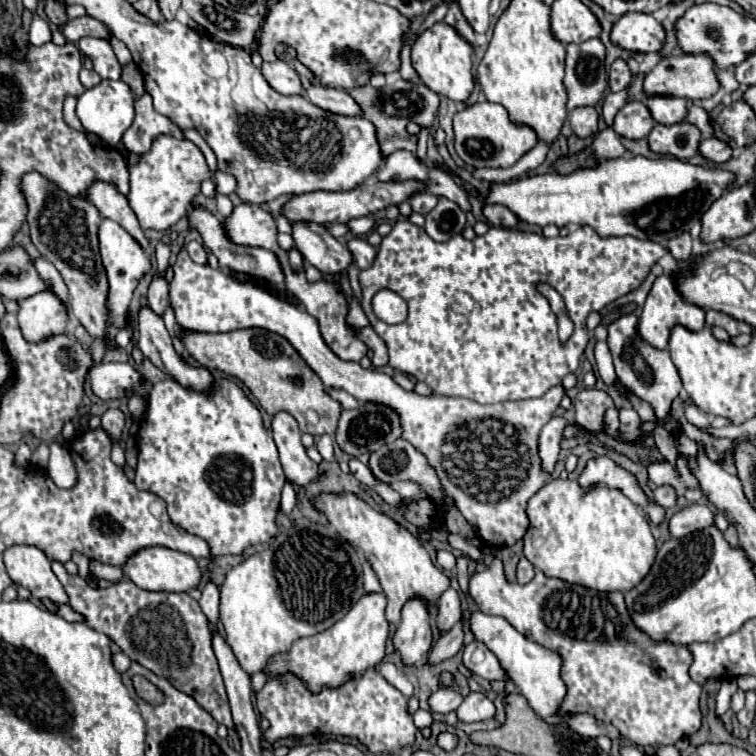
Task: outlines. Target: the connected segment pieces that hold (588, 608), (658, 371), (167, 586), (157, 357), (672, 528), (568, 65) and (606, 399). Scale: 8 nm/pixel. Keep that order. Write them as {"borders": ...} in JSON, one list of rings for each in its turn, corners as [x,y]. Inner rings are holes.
{"borders":[[[[493,554],[491,566],[471,576],[469,594],[481,612],[505,618],[517,632],[561,656],[561,678],[567,686],[567,694],[559,704],[559,714],[593,714],[597,720],[611,722],[621,732],[621,738],[641,748],[675,744],[677,740],[687,738],[701,728],[701,686],[689,676],[689,650],[685,646],[675,646],[673,642],[651,642],[651,638],[647,638],[647,634],[643,634],[643,630],[631,622],[623,592],[589,590],[585,586],[549,578],[541,570],[535,572],[535,578],[527,586],[517,582],[511,584],[505,580],[499,556]]],[[[629,314],[629,316],[621,316],[613,324],[609,324],[607,344],[609,344],[611,356],[613,356],[617,378],[623,382],[623,386],[631,394],[649,402],[653,406],[657,418],[663,420],[671,410],[671,402],[681,394],[681,378],[679,378],[675,364],[671,362],[669,350],[657,350],[657,348],[649,346],[647,342],[643,342],[643,338],[637,334],[637,320],[639,320],[637,314]]],[[[147,546],[143,550],[137,550],[127,562],[121,566],[125,578],[129,578],[133,584],[137,584],[143,590],[163,590],[163,592],[187,592],[191,588],[197,588],[201,580],[201,570],[193,556],[169,550],[165,546]]],[[[147,304],[137,310],[137,330],[139,330],[139,348],[157,368],[161,368],[169,378],[175,378],[183,386],[193,386],[197,390],[209,390],[213,386],[213,374],[205,368],[191,368],[177,352],[173,350],[171,336],[163,324],[163,318],[155,314]]],[[[697,502],[683,508],[669,520],[669,532],[673,538],[683,538],[695,530],[703,530],[713,524],[715,524],[715,512],[705,502]]],[[[599,38],[567,44],[567,62],[565,62],[565,86],[567,86],[567,110],[579,106],[595,106],[605,82],[605,46]]],[[[585,388],[577,394],[573,406],[575,406],[575,420],[591,434],[597,434],[603,430],[603,414],[607,408],[613,406],[613,400],[603,390]]]]}

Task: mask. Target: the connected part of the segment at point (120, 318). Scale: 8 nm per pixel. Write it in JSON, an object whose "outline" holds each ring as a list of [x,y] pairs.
{"outline":[[[103,218],[99,224],[99,254],[101,254],[101,262],[105,266],[105,274],[107,274],[107,282],[109,282],[107,310],[109,310],[111,318],[107,320],[107,324],[117,326],[117,328],[127,328],[133,292],[135,292],[139,280],[143,278],[143,274],[151,270],[149,258],[147,258],[145,250],[117,222],[113,222],[109,218]]]}

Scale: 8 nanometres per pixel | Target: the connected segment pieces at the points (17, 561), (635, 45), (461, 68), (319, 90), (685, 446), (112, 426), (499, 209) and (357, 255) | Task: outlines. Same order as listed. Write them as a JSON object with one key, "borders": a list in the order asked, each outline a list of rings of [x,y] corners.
{"borders":[[[[11,546],[5,550],[5,566],[9,578],[27,588],[33,598],[49,598],[55,604],[69,604],[63,584],[51,570],[47,556],[35,546]]],[[[625,14],[611,30],[611,40],[631,52],[659,52],[665,44],[665,28],[651,14]]],[[[437,22],[431,30],[421,34],[411,50],[413,68],[419,72],[425,86],[457,102],[465,102],[475,88],[475,80],[471,74],[473,70],[471,56],[473,56],[473,46],[453,26],[447,26],[445,22]]],[[[313,84],[309,90],[305,90],[305,96],[319,106],[321,110],[327,110],[331,114],[343,114],[343,116],[363,116],[361,106],[351,98],[349,92],[337,90],[337,88],[323,88],[321,84]]],[[[681,433],[677,439],[677,451],[682,454],[688,454],[689,456],[696,456],[699,451],[698,445]]],[[[109,408],[103,416],[101,416],[101,426],[117,440],[121,436],[121,430],[125,426],[125,414],[119,408]]],[[[487,204],[483,208],[483,214],[487,216],[487,220],[493,226],[505,226],[505,228],[515,228],[519,218],[517,214],[513,214],[507,206],[499,206],[499,204]]],[[[353,238],[347,242],[347,248],[351,250],[353,258],[355,258],[355,264],[359,266],[359,270],[367,270],[371,268],[373,260],[375,260],[375,254],[377,254],[377,248],[373,248],[367,240],[363,238]]]]}

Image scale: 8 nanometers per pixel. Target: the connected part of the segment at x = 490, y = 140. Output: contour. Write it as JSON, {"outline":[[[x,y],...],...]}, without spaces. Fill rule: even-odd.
{"outline":[[[487,100],[471,104],[463,112],[455,114],[453,128],[455,128],[455,150],[459,158],[473,168],[483,168],[483,166],[509,168],[539,140],[535,130],[511,122],[507,110],[501,104],[493,104]]]}

